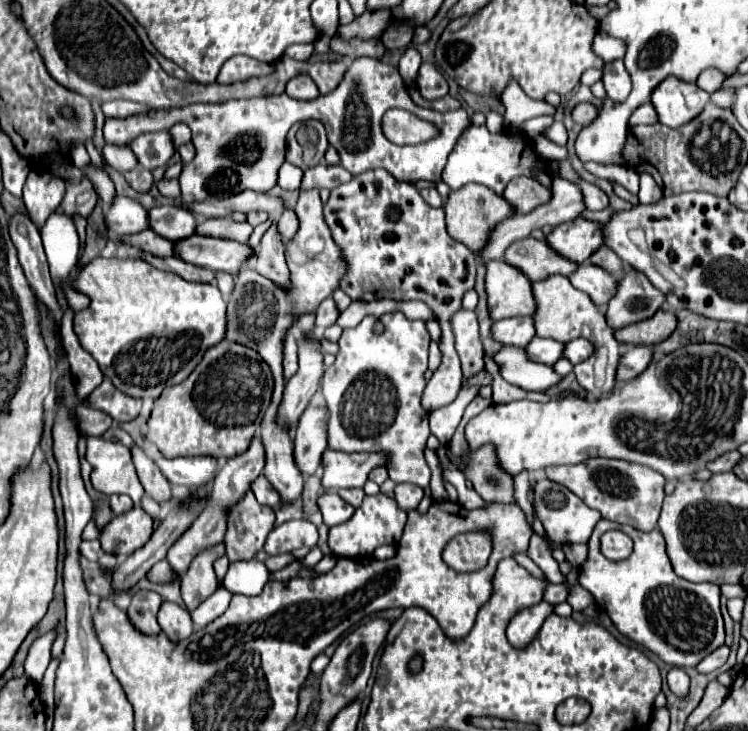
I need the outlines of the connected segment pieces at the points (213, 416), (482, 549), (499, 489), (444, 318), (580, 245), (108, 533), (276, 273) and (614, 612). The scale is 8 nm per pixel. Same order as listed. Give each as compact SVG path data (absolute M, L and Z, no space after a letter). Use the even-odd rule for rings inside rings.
M221 341L215 347L211 347L201 363L193 369L193 373L181 381L179 385L173 385L171 389L165 389L161 397L155 401L155 407L151 411L151 417L147 421L147 435L145 439L157 445L157 449L167 459L175 457L203 457L207 453L209 457L221 459L221 457L233 457L247 451L247 445L251 443L255 429L261 423L261 417L271 401L273 393L273 375L269 367L261 361L261 357L239 343Z
M483 531L461 533L447 543L443 551L443 559L451 569L475 571L487 565L489 553L491 553L491 535L489 533L483 533Z
M491 445L473 451L469 465L471 467L467 469L465 477L471 479L473 489L483 497L483 501L513 503L513 477L499 469Z
M373 169L373 171L361 173L361 175L353 177L349 183L335 187L329 195L329 201L323 205L323 217L327 221L327 227L331 229L333 241L339 245L343 261L349 265L347 273L339 281L341 291L345 291L353 301L421 299L433 309L433 313L443 329L443 337L441 337L441 345L439 345L441 353L443 353L443 363L429 379L429 383L423 391L423 397L421 397L421 405L423 405L423 409L433 411L433 409L453 403L461 389L463 373L461 373L459 357L453 347L453 333L451 333L449 317L457 309L461 309L463 293L473 289L473 285L475 285L478 264L474 253L463 243L459 243L447 235L443 209L429 207L411 183L397 181L385 169Z
M577 217L575 221L567 221L563 225L557 225L547 237L547 245L555 249L557 253L563 253L569 261L585 263L589 255L603 245L601 237L601 225L593 221L585 221Z
M133 507L131 511L113 517L99 535L103 551L129 557L135 549L143 547L153 533L153 519L141 509Z
M277 221L265 231L265 235L259 243L255 269L257 269L257 273L275 281L281 287L289 285L289 269L285 263L285 245L281 241Z
M601 519L589 539L589 557L579 569L579 585L595 597L621 635L647 647L667 665L681 669L695 667L725 643L719 587L715 583L691 583L677 577L659 529L643 533L629 525L615 525ZM609 529L621 529L633 539L633 553L627 559L611 561L599 551L599 537Z

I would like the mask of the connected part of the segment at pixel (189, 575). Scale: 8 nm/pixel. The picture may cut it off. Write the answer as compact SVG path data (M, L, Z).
M223 541L203 549L189 565L187 573L181 577L181 595L189 611L193 611L203 599L207 599L217 587L217 577L213 573L213 563L225 555Z

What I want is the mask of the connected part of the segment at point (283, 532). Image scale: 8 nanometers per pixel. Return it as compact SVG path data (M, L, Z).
M301 519L301 521L287 521L283 525L277 525L265 541L265 553L267 555L281 555L291 553L299 547L315 547L317 545L317 529L313 523Z

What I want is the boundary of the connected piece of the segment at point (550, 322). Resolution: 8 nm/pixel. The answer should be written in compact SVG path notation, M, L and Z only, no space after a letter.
M551 275L543 281L533 283L533 297L535 297L535 333L539 337L555 339L559 342L569 342L573 339L583 338L591 341L593 345L603 343L603 347L609 347L609 361L607 369L617 367L619 359L619 343L613 337L613 329L605 323L605 315L597 311L595 303L581 291L577 291L567 277L563 275Z

